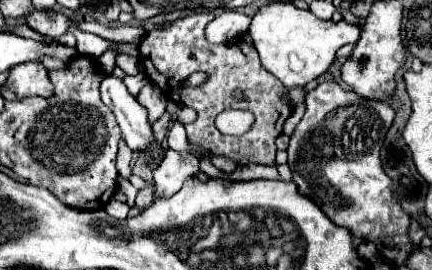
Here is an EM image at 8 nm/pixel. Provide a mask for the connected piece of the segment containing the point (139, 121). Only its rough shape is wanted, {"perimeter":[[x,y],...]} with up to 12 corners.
{"perimeter":[[115,75],[101,81],[101,99],[115,113],[127,145],[153,143],[147,111]]}

